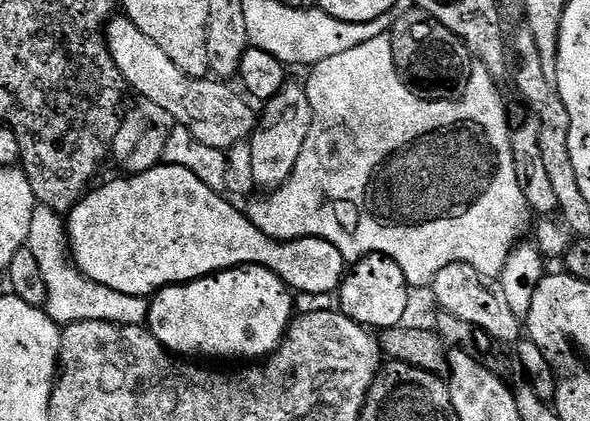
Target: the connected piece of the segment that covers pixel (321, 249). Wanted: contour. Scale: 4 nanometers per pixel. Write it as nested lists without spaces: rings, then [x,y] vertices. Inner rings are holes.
[[[162,162],[157,167],[147,170],[143,174],[121,179],[125,180],[109,180],[102,188],[94,187],[92,190],[86,192],[85,197],[67,213],[71,259],[84,276],[91,278],[91,282],[99,282],[99,286],[107,286],[111,290],[119,290],[119,294],[131,294],[132,296],[149,298],[160,292],[161,289],[168,288],[170,284],[190,284],[191,281],[202,280],[204,276],[211,276],[214,272],[225,272],[228,268],[243,268],[246,266],[271,270],[289,289],[297,294],[333,294],[340,289],[341,284],[345,281],[347,261],[343,258],[343,254],[339,254],[339,250],[335,250],[335,246],[331,246],[331,242],[327,242],[323,238],[276,240],[267,234],[263,234],[263,230],[259,230],[259,226],[252,224],[248,215],[242,209],[240,212],[232,204],[232,202],[234,203],[232,199],[226,198],[222,193],[211,190],[211,186],[203,186],[203,182],[199,182],[199,178],[195,178],[195,174],[191,174],[191,170],[183,170],[183,166],[175,166],[174,164]]]

